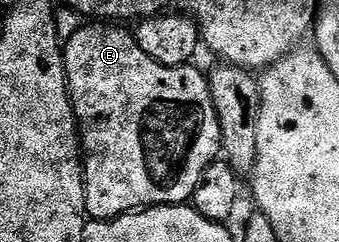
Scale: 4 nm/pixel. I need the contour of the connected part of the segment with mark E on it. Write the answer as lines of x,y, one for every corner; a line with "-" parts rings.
91,23
88,27
79,27
71,36
66,36
65,46
63,49
63,60
65,61
65,69
67,70
67,88
71,94
71,104
75,110
75,119
79,123
79,142
81,144
81,154
83,156
83,180
85,181
85,197
87,198
87,213
92,220
96,219
116,219
119,215
126,215
128,211
137,211
144,207
161,207
164,203
181,203
186,204
188,200
194,196
197,185
201,181
201,177
205,173
205,169
209,164
220,158
221,148
223,145
223,137
221,135
221,125
219,124
219,114
213,103
211,96
211,85
206,74
203,75
195,68
195,65
184,65
182,67
166,67
161,65
153,57
149,57
149,53
143,48
143,44
139,42
134,34
131,35
123,27
114,27
111,23

